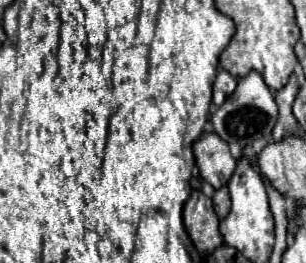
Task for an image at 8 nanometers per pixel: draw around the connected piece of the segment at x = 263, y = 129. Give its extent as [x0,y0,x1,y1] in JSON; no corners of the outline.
[211,71,277,147]

